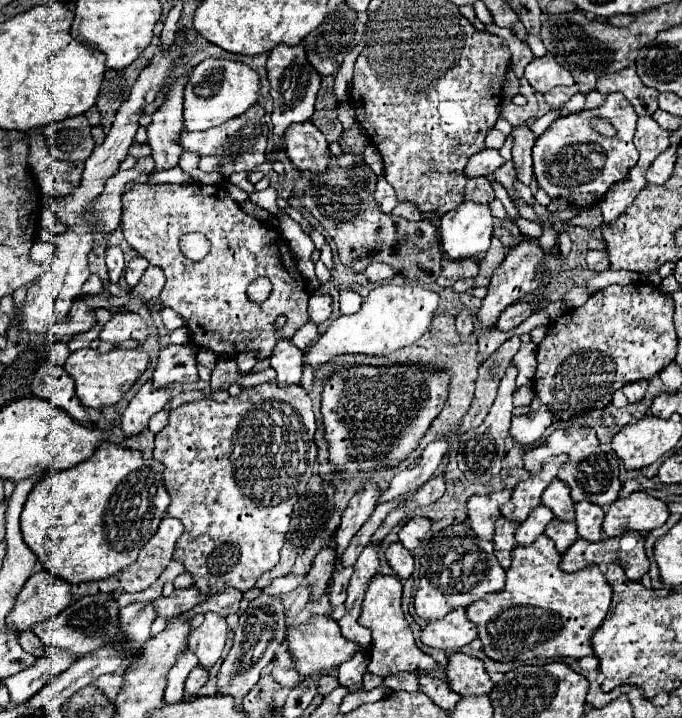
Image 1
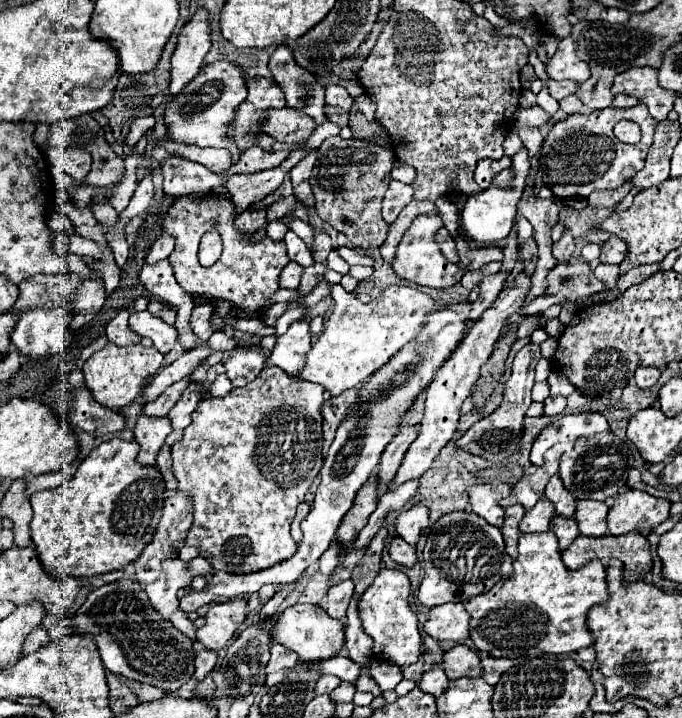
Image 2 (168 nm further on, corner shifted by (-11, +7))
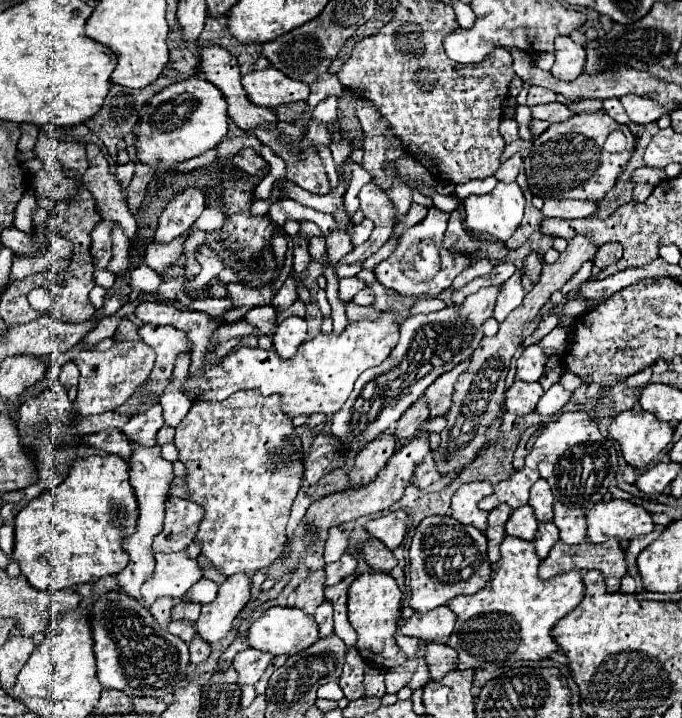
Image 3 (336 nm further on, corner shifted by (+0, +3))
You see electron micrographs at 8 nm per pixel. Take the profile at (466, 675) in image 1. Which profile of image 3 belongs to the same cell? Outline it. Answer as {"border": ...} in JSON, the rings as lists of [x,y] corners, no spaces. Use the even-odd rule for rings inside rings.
{"border":[[[426,643],[426,655],[424,655],[426,663],[428,663],[428,671],[430,677],[434,681],[440,681],[448,671],[454,669],[456,663],[456,651],[444,643]]]}

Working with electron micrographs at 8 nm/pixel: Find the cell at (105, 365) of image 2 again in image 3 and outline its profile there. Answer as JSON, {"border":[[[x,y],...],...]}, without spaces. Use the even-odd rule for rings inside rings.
{"border":[[[144,341],[134,343],[116,343],[108,351],[80,351],[74,357],[76,367],[80,369],[80,383],[78,383],[78,397],[76,397],[76,411],[82,417],[98,415],[106,411],[114,411],[122,403],[126,403],[134,391],[148,379],[154,367],[154,349],[144,345]]]}

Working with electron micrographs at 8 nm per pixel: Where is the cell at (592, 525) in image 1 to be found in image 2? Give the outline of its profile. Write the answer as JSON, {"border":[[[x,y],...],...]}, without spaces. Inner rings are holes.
{"border":[[[591,499],[577,501],[575,521],[579,523],[581,535],[587,535],[587,537],[607,535],[607,513],[609,513],[609,507],[603,501],[591,501]]]}

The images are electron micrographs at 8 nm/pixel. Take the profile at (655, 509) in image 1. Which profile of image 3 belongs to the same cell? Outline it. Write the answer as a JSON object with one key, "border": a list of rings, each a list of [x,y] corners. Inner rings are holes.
{"border":[[[624,499],[596,503],[586,511],[586,523],[586,533],[592,543],[604,543],[608,537],[634,539],[654,529],[652,515],[644,507]]]}

